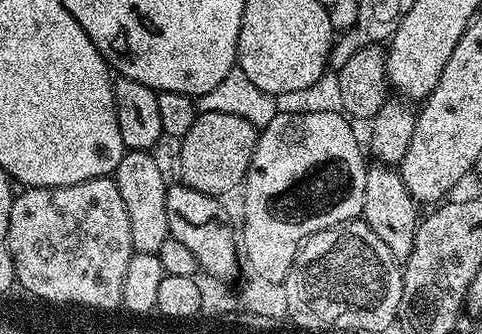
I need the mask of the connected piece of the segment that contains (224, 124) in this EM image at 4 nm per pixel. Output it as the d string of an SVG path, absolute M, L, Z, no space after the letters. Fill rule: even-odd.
M199 112L196 122L192 122L192 130L188 130L188 134L180 140L182 149L178 152L178 172L182 175L179 176L181 183L200 194L219 198L225 197L225 192L232 191L234 187L235 191L245 181L250 159L256 150L258 133L259 129L254 128L252 122L233 114Z

